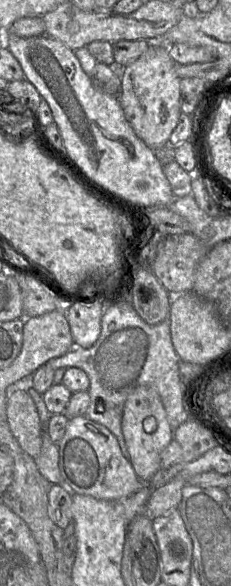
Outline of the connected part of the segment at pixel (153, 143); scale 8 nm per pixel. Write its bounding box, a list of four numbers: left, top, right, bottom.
[119,42,181,150]

